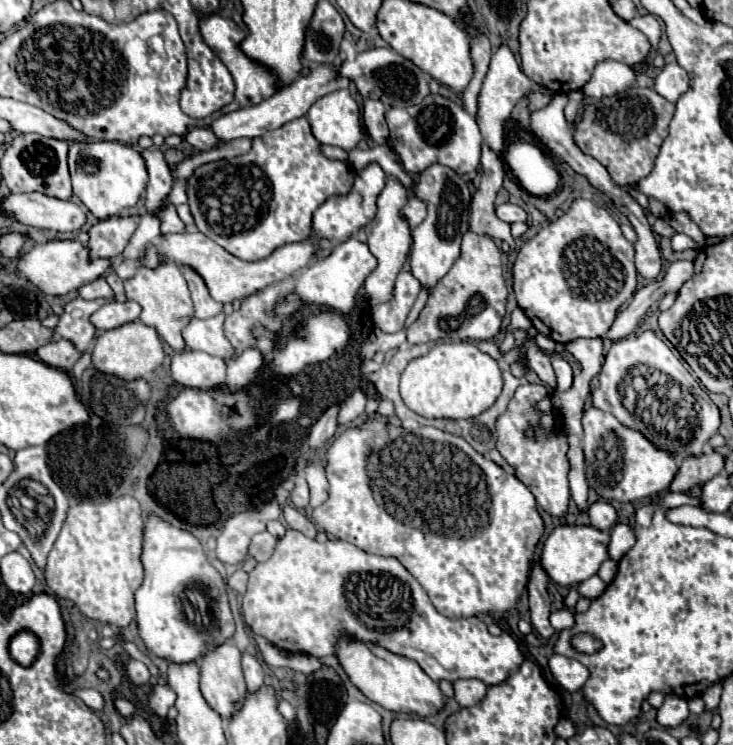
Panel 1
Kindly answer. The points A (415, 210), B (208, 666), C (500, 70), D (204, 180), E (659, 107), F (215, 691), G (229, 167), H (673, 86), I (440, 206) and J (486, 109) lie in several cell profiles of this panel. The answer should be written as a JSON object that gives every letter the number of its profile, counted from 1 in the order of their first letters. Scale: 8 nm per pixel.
{"A":1,"B":2,"C":3,"D":4,"E":5,"F":2,"G":4,"H":6,"I":7,"J":3}

